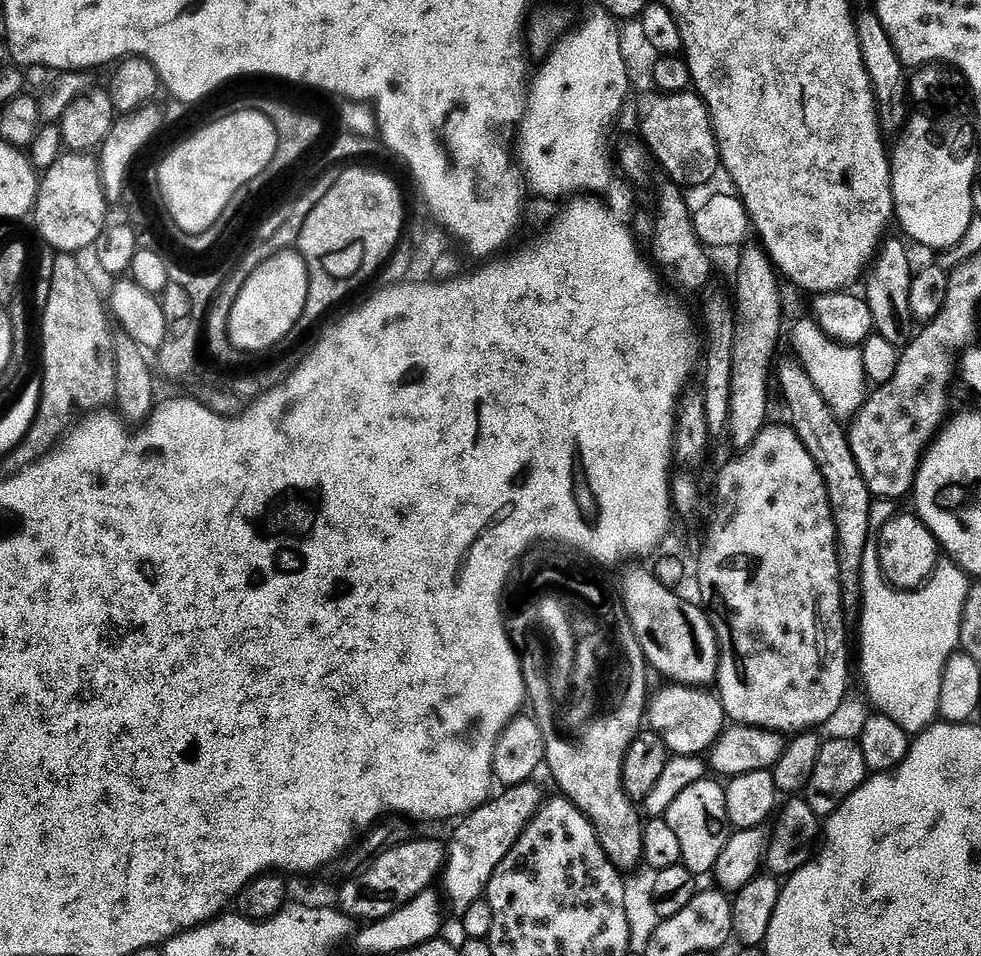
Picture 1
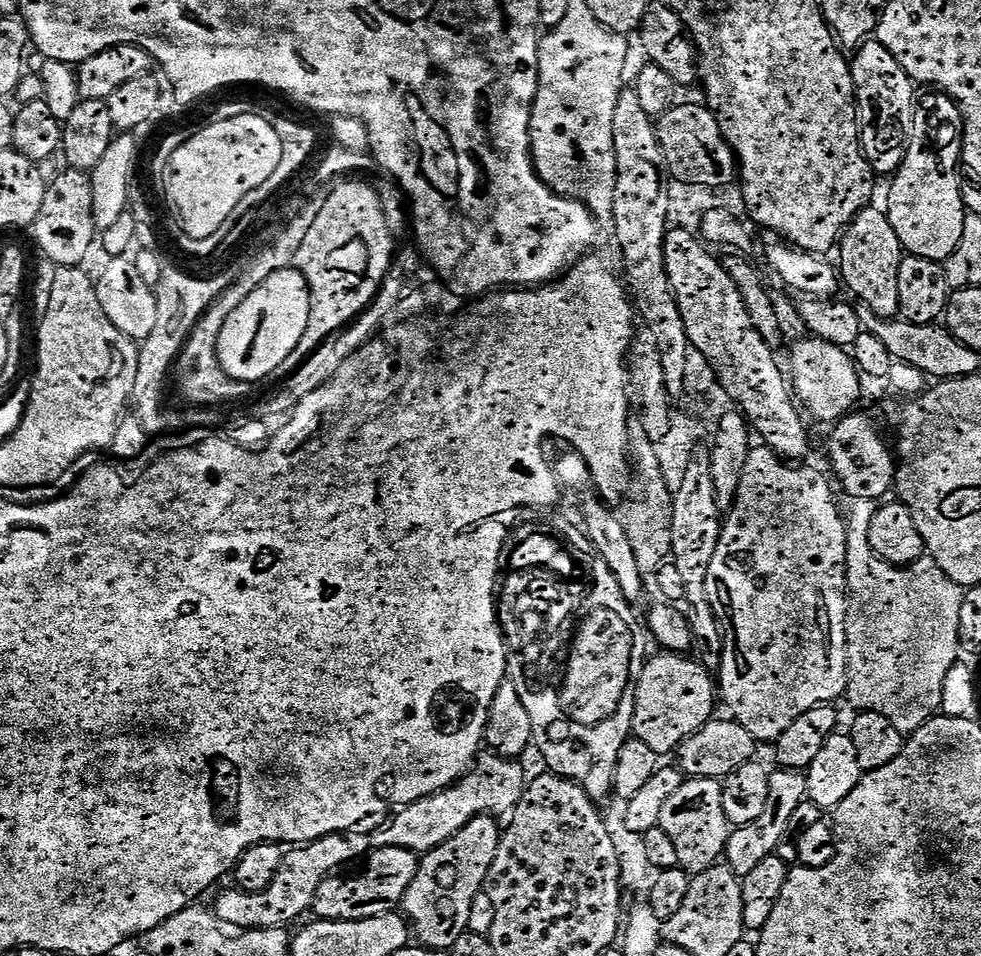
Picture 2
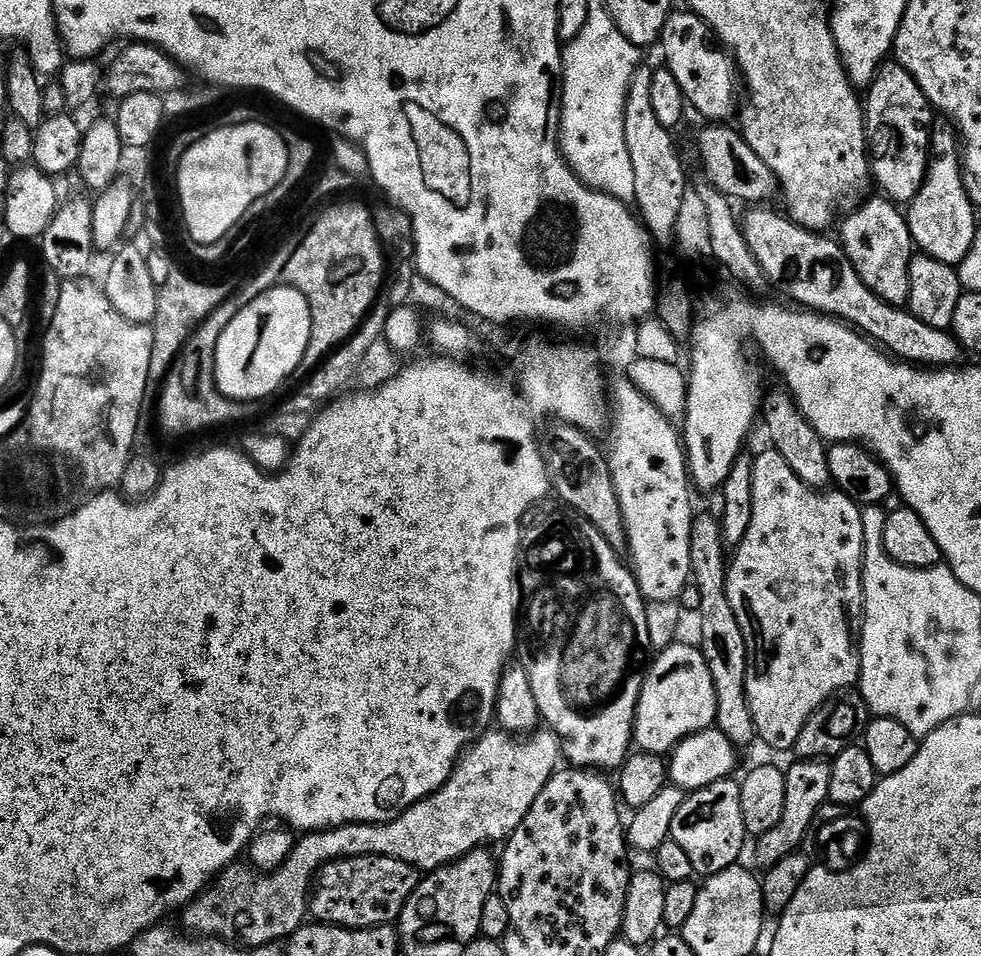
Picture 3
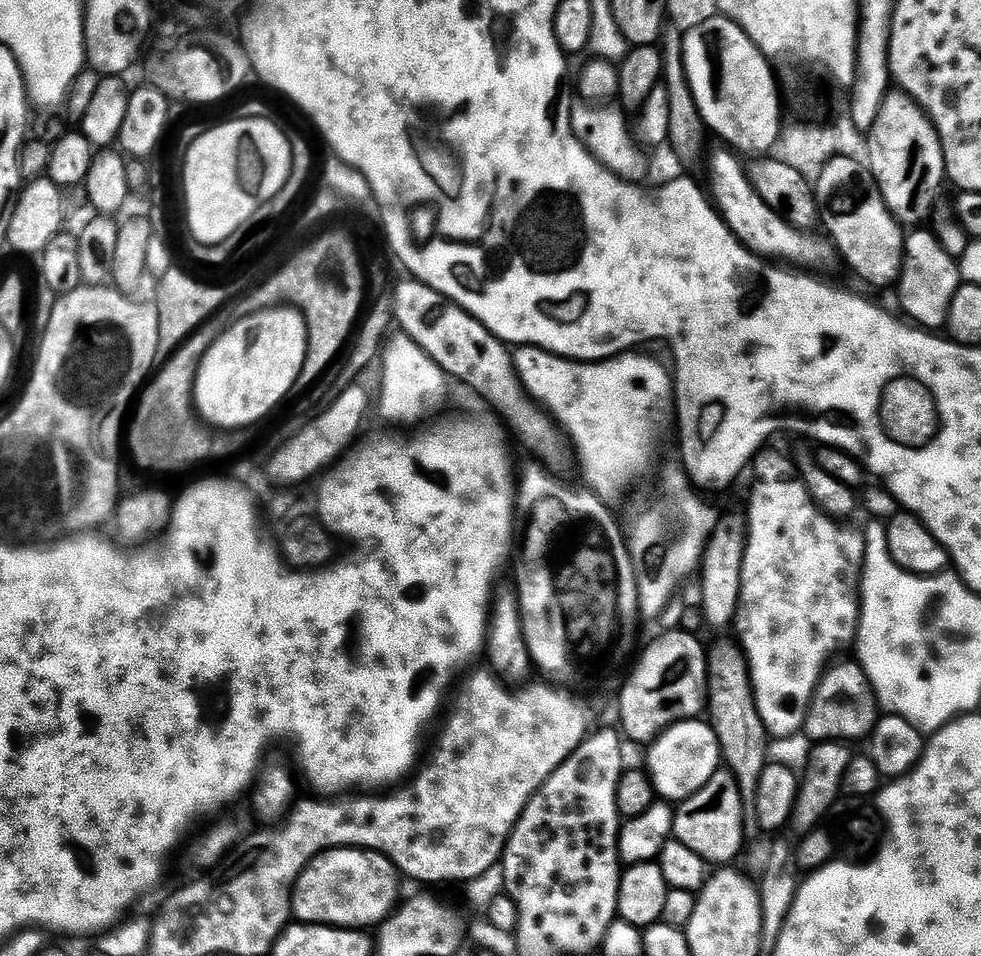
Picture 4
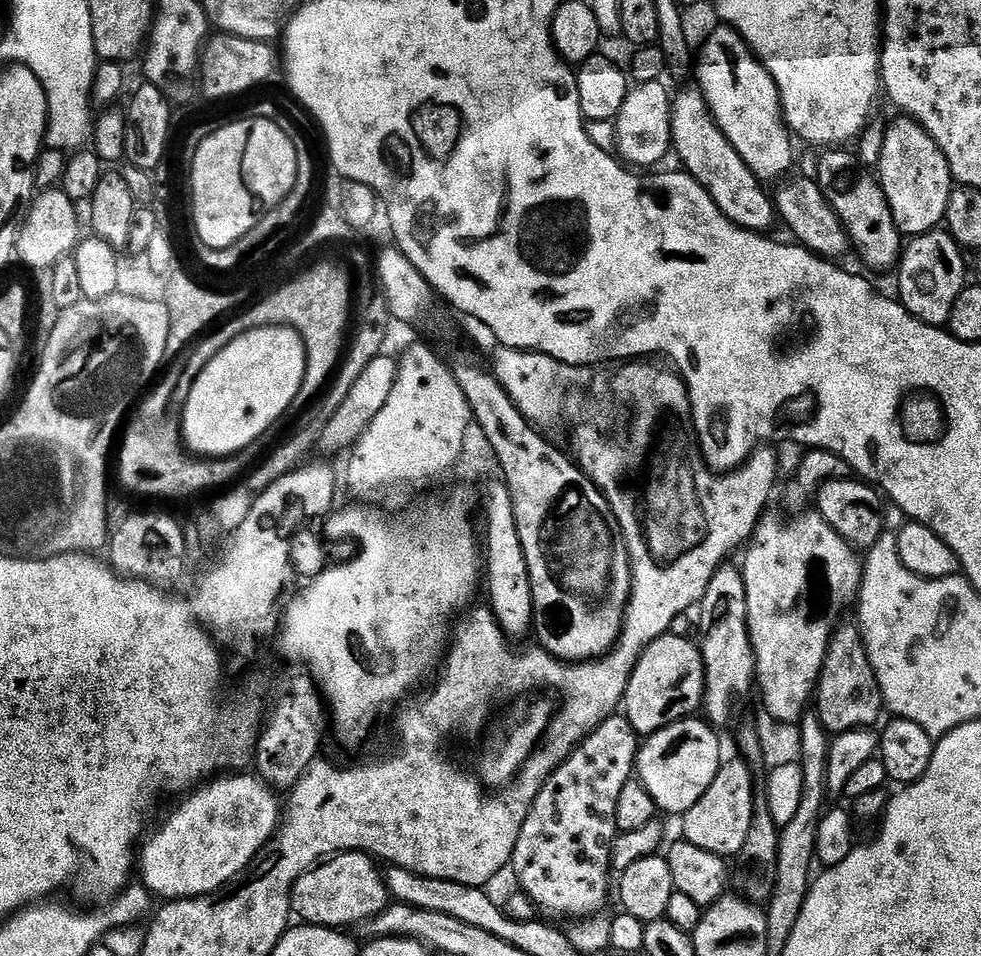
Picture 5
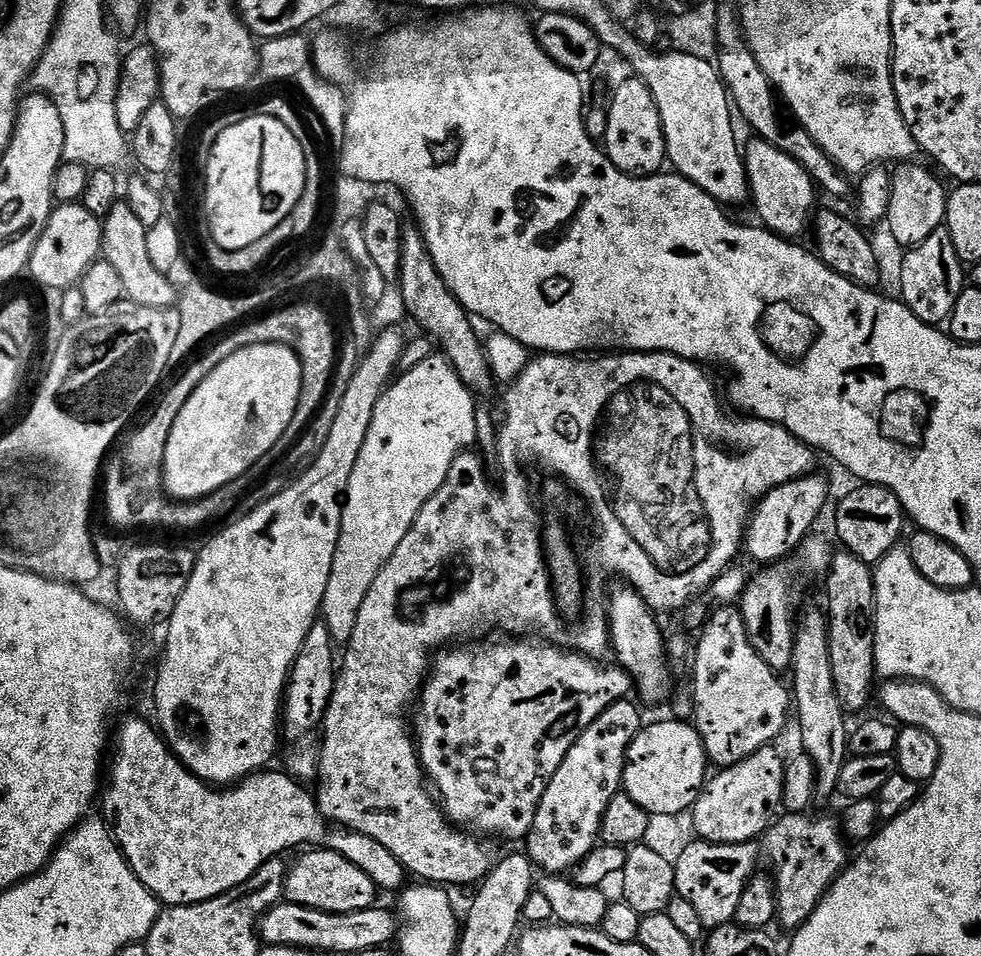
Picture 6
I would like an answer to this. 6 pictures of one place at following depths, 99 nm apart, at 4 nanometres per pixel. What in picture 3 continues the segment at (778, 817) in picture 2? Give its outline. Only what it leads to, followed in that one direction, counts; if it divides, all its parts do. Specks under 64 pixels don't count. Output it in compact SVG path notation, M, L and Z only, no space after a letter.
M803 758L795 761L797 764L787 765L784 773L786 780L786 804L782 810L782 818L774 830L762 834L756 841L756 860L761 864L761 869L767 870L774 867L782 858L801 847L808 828L813 827L816 811L823 804L829 802L830 767L823 759L806 760Z

